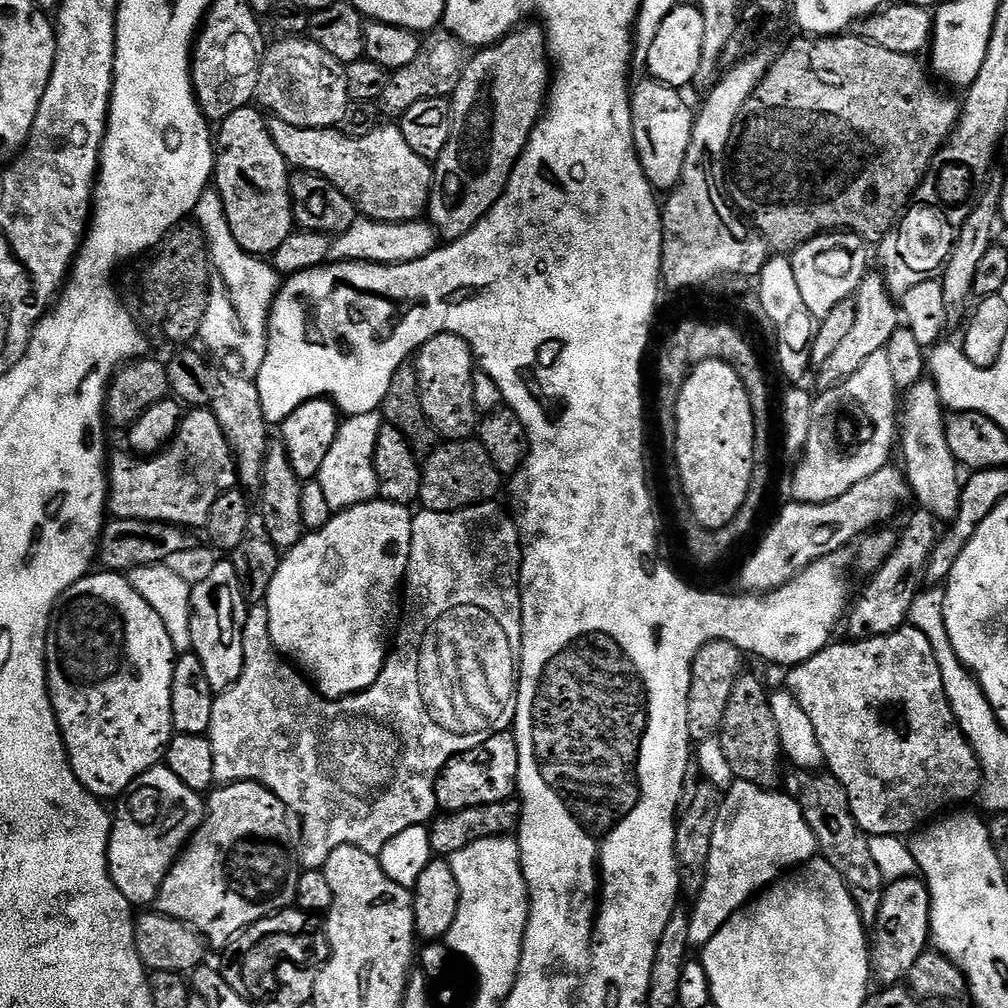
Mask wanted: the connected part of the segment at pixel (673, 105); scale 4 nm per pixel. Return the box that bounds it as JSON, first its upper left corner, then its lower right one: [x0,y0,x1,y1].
[631,78,694,190]

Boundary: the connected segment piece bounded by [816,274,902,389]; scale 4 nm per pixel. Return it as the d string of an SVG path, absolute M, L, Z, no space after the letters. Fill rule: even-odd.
M865 275L860 287L854 293L856 313L854 314L854 326L851 327L850 334L834 350L834 355L831 358L826 358L826 362L819 365L817 372L820 373L817 374L816 380L820 383L819 387L821 389L835 388L850 374L857 372L866 362L866 358L870 358L870 354L883 352L890 342L890 334L894 334L894 330L901 327L901 313L898 311L897 305L896 308L892 305L892 296L888 293L883 278L872 275Z

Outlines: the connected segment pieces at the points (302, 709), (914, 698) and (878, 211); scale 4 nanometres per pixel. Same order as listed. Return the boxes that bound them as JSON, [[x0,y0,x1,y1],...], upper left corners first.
[[206,602,488,869],[786,626,982,838],[726,35,960,254]]

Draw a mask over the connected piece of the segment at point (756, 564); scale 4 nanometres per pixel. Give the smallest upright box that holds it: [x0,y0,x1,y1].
[740,466,910,594]

